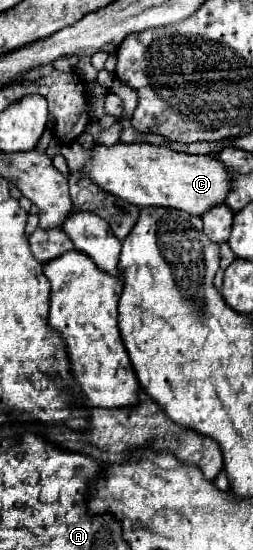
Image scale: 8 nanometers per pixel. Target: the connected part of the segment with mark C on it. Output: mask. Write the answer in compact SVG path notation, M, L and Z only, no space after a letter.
M79 143L63 145L61 153L69 173L81 173L103 191L137 207L173 207L191 215L203 215L211 205L223 203L229 191L227 167L211 155L177 153L151 143L115 143L111 147L95 143L85 149Z

